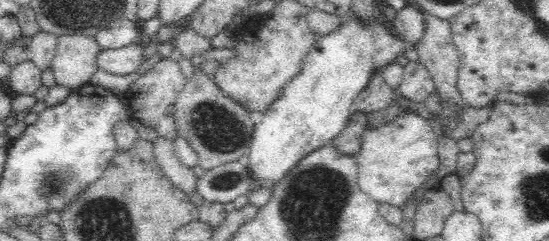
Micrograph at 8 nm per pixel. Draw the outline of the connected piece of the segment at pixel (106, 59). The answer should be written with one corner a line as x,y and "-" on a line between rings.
133,43
123,49
103,49
97,57
99,71
119,75
119,77
135,75
145,63
143,49
145,47
141,43

